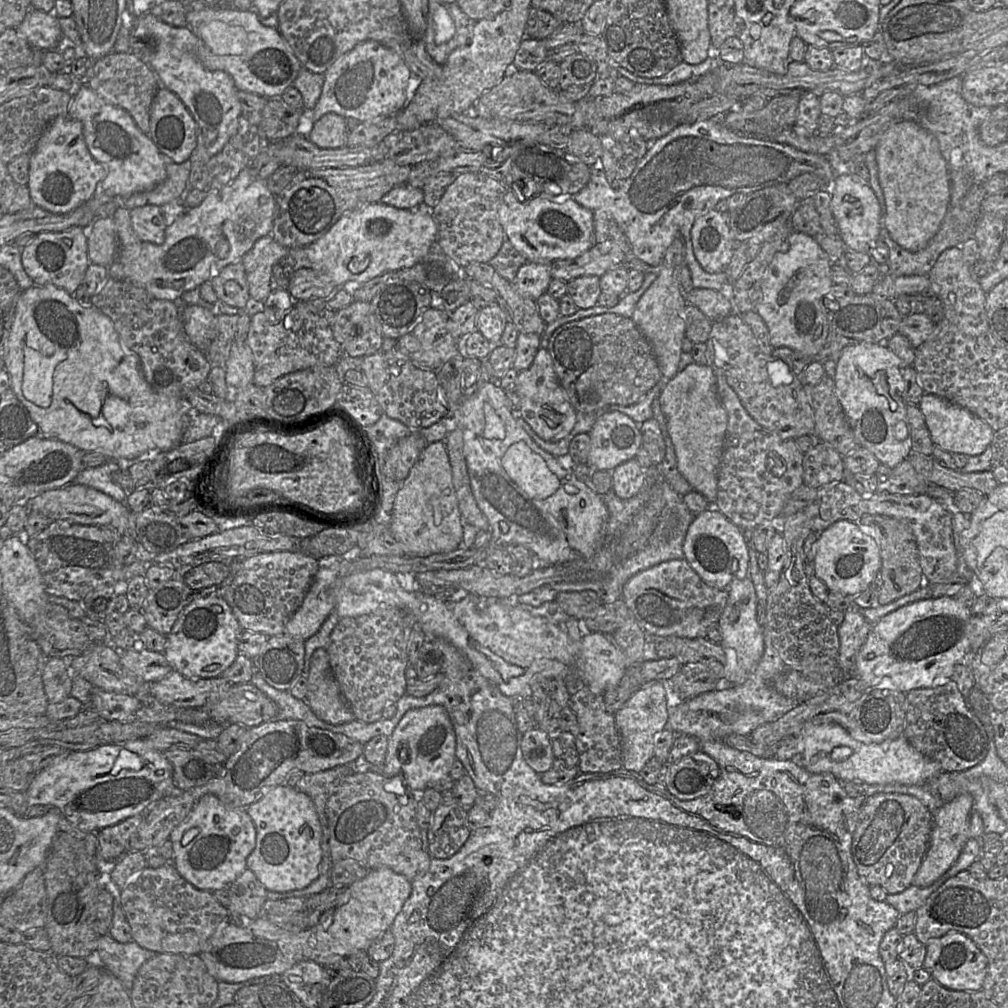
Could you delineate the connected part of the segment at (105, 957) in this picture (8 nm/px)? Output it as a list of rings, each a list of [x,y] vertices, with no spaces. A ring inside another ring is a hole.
[[[110,935],[98,937],[96,951],[102,966],[120,980],[124,988],[130,992],[134,979],[141,965],[155,955],[135,941],[120,943]]]

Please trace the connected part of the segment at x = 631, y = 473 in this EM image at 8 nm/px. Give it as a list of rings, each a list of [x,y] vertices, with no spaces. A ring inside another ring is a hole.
[[[636,458],[628,460],[611,471],[612,490],[623,500],[636,496],[645,481],[645,471],[640,467]]]

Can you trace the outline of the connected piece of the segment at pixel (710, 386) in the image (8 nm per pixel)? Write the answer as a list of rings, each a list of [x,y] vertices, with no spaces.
[[[689,364],[669,379],[659,394],[660,406],[675,450],[680,474],[710,504],[716,501],[720,460],[727,429],[727,412],[717,392],[717,379],[708,365]]]

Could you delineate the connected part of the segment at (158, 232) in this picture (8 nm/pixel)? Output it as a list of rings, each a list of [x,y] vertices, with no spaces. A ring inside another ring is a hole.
[[[138,206],[130,210],[130,215],[132,227],[142,241],[163,244],[167,224],[160,206]]]

